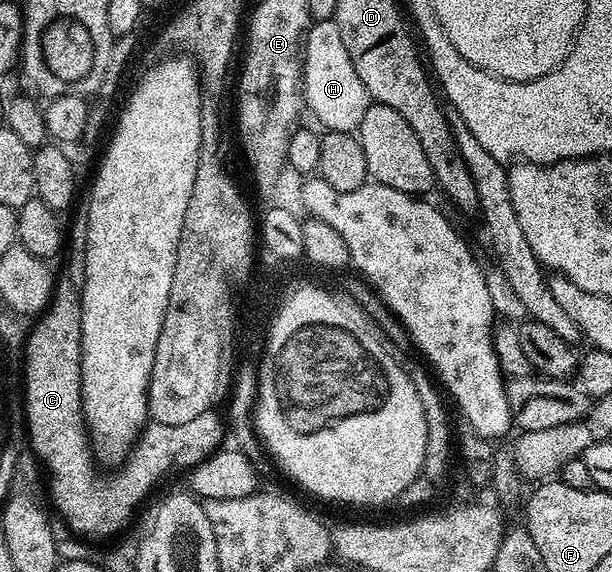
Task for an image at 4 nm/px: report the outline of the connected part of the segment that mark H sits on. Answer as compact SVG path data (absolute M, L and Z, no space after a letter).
M335 20L316 21L304 39L304 104L307 112L313 113L325 125L325 130L334 133L352 133L359 130L362 115L366 115L368 110L368 92L362 79L358 79L358 71L354 71L354 63L350 63L350 51L346 51L346 43L342 43L342 31L338 31Z

